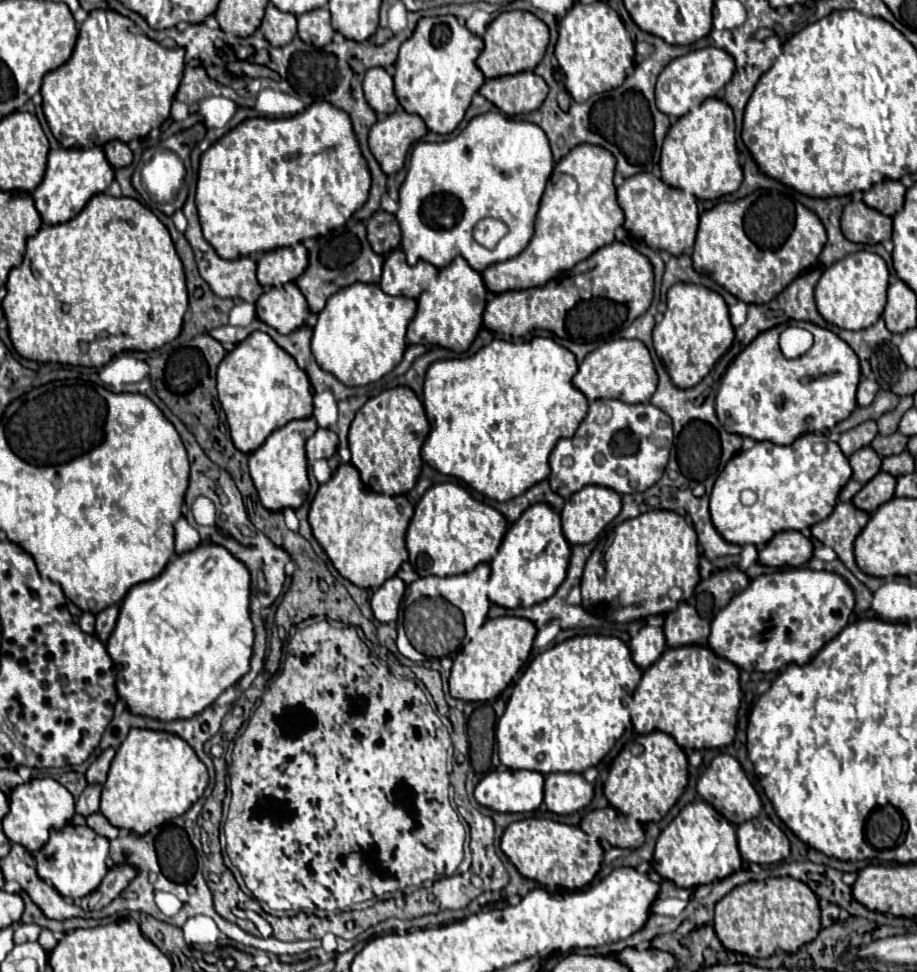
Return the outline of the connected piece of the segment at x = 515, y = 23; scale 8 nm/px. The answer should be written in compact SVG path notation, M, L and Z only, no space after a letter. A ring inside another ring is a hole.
M507 11L507 13L501 13L489 25L487 33L483 35L483 43L485 43L485 49L477 57L475 65L481 69L485 79L513 75L513 73L521 73L521 71L533 71L545 55L545 49L549 43L549 29L533 13Z

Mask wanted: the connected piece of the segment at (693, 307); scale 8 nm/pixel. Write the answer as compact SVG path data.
M677 283L667 291L667 311L653 329L653 347L671 381L679 389L695 387L731 347L735 339L723 297L703 285Z

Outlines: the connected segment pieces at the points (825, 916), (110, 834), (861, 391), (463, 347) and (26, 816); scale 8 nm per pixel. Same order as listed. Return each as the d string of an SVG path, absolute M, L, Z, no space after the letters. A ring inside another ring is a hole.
M821 899L821 926L831 927L839 919L840 908L825 899Z
M95 813L95 815L89 815L87 817L87 825L95 831L95 833L101 833L103 837L107 837L109 841L111 839L115 839L117 837L117 833L119 833L119 829L117 827L113 827L101 813Z
M863 379L857 387L857 405L859 407L865 407L865 405L871 405L875 395L877 395L877 383L875 381L869 381L869 379Z
M457 257L451 265L439 269L439 277L431 289L417 299L417 313L407 329L411 345L439 345L455 353L463 353L471 347L477 331L481 329L481 315L487 303L487 289L481 273L469 267L463 257Z
M31 779L23 785L17 785L9 797L9 813L3 817L3 833L13 841L23 845L27 851L37 851L49 839L51 829L63 829L71 823L75 815L73 795L55 779Z

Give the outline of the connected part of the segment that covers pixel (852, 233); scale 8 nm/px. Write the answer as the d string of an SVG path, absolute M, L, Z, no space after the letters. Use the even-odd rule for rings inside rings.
M851 201L843 209L841 231L853 243L875 245L891 239L891 217L867 207L863 201Z

